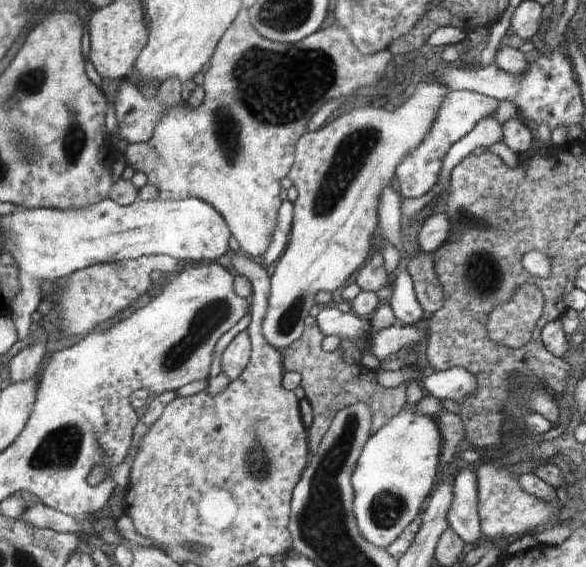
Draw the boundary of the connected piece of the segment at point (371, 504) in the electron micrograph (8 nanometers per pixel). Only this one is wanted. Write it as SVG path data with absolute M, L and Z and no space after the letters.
M411 379L406 387L407 404L370 435L351 475L355 494L353 513L359 534L377 548L393 544L425 508L427 498L436 485L437 466L444 444L438 418L415 410L415 404L425 398L418 382Z

